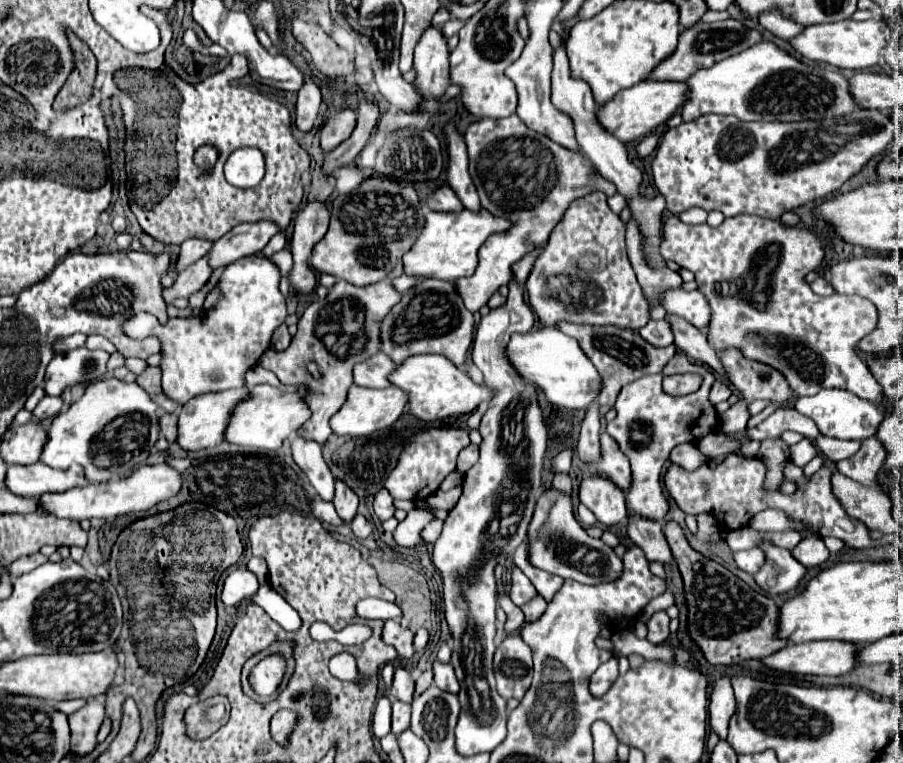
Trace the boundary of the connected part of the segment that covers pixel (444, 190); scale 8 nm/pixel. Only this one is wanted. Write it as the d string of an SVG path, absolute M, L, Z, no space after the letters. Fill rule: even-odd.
M442 185L440 189L436 189L428 199L426 205L432 211L462 211L464 205L460 203L460 199L454 195L454 191L448 185Z

